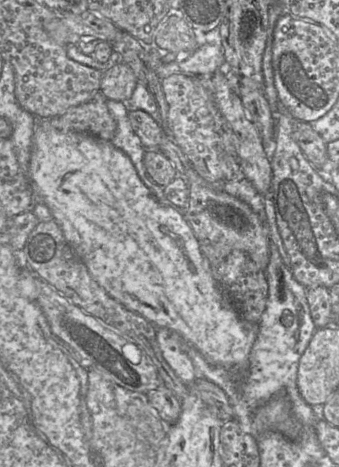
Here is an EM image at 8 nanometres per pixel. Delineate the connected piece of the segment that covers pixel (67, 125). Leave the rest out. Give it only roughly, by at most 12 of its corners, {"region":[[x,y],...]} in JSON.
{"region":[[98,91],[91,100],[49,119],[64,132],[111,141],[117,123]]}

